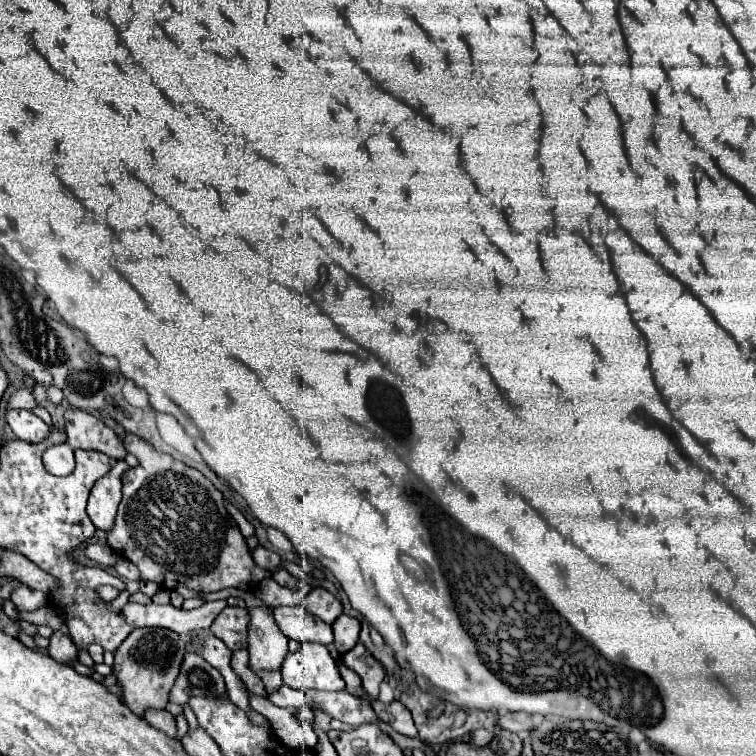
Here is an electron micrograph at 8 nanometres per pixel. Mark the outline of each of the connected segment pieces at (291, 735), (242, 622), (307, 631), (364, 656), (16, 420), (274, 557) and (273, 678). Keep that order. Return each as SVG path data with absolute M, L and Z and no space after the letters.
M249 694L249 696L251 696L251 708L263 714L271 722L275 736L283 746L295 748L295 750L313 750L317 746L315 730L303 724L301 720L297 720L291 710L279 708L261 696L255 696L255 694Z
M227 606L211 624L211 634L223 640L229 650L241 650L247 648L247 626L249 612L245 608Z
M283 606L275 608L275 622L279 630L297 642L319 642L319 644L333 644L333 630L329 624L319 620L317 616L309 614L303 606Z
M357 642L355 648L349 650L349 652L343 656L343 662L345 662L347 668L355 670L355 672L361 676L363 688L367 690L367 696L369 696L371 700L375 700L377 694L379 694L379 684L381 684L383 678L385 678L383 666L367 652L367 648L365 648L361 642Z
M7 410L7 424L19 440L37 444L51 434L51 428L29 410Z
M257 546L257 548L253 550L253 560L255 560L257 566L265 568L267 572L275 572L275 570L279 570L279 566L281 566L279 554L273 552L273 550L267 550L267 548L263 548L263 546Z
M263 670L263 672L261 672L261 680L263 680L263 684L265 684L267 692L277 690L277 688L283 684L279 670L273 670L273 672L265 672L265 670Z

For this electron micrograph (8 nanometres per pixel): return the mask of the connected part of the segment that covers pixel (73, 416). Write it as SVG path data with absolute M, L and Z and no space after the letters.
M67 410L65 422L67 422L67 444L71 448L97 450L115 460L125 458L127 452L123 448L121 440L97 416L83 412L83 410Z

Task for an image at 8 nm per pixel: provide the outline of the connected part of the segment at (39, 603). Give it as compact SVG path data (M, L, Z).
M17 586L11 594L11 602L17 606L19 612L33 612L33 610L39 610L47 604L47 594L45 592L39 592L39 590L33 590L29 586Z

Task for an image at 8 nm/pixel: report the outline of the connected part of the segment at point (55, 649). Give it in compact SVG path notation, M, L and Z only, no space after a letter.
M59 630L49 638L47 652L55 662L61 662L61 664L71 666L77 662L77 646L71 642L71 638L67 634L63 634Z

